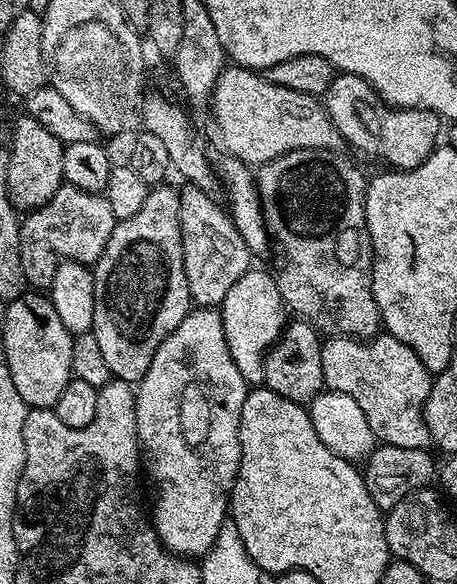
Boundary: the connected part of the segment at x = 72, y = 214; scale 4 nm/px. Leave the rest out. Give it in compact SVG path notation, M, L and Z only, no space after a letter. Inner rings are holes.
M63 183L44 206L25 213L21 221L20 262L24 266L26 283L34 290L49 289L63 260L75 260L87 266L97 264L116 223L105 195L85 192L68 183Z

